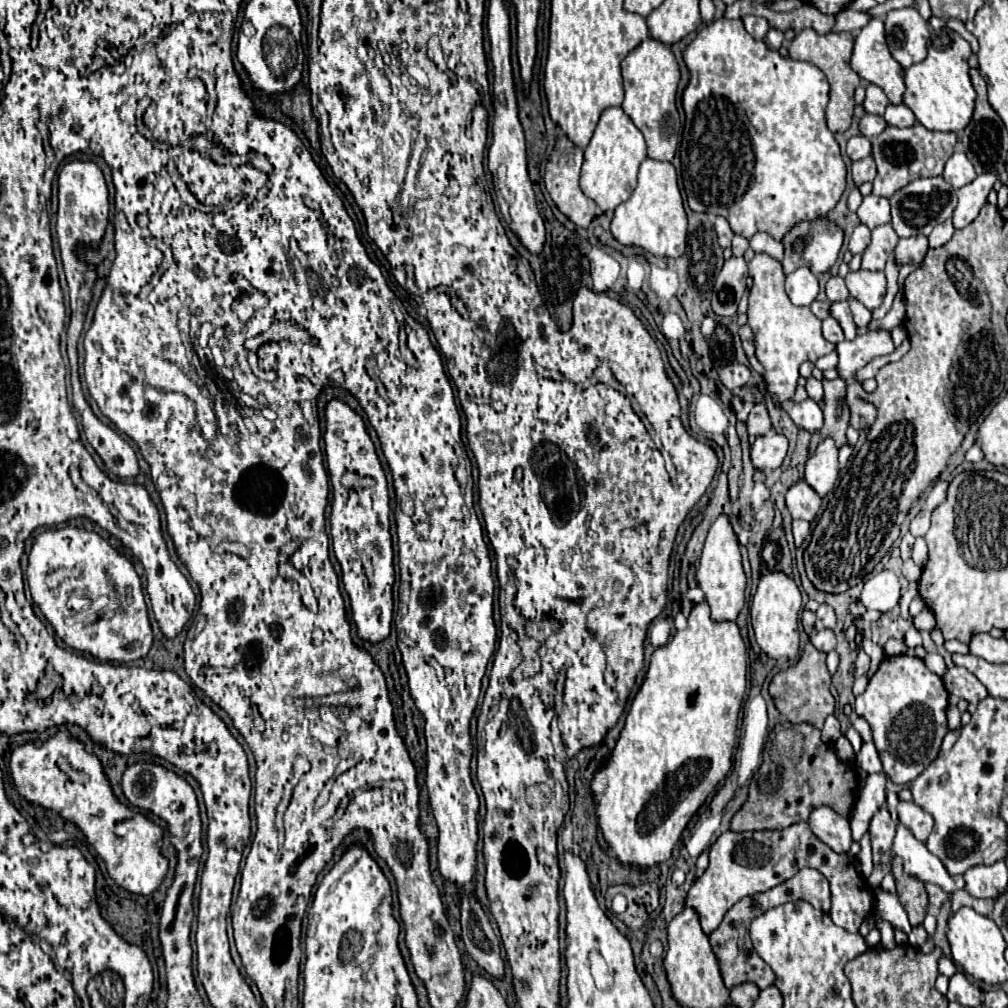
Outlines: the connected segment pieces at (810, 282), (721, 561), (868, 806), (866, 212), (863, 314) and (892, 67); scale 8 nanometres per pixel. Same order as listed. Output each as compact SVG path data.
M808 267L786 273L786 291L794 303L812 303L818 295L818 279Z
M720 515L708 531L706 545L704 545L702 557L700 557L700 567L696 573L696 581L706 595L706 603L710 605L712 619L714 621L736 621L740 609L744 607L746 575L744 575L742 563L740 563L738 539L732 531L730 521L724 515Z
M874 773L866 779L864 787L860 789L856 803L854 803L854 809L850 813L850 825L852 825L854 841L860 841L864 831L868 829L870 817L884 805L884 801L886 801L884 783L886 783L886 775Z
M876 195L864 197L862 205L858 207L858 217L860 217L860 223L866 225L868 229L874 229L878 225L888 223L890 221L890 205L888 205L888 199L876 197Z
M852 299L850 301L850 311L852 311L852 317L854 317L854 323L856 323L856 327L858 329L864 329L864 327L868 327L868 323L870 323L870 311L864 307L864 305L860 305L860 301L856 301L856 299Z
M872 17L870 23L860 29L860 33L854 39L850 65L864 81L878 85L886 93L890 103L902 103L904 71L886 47L882 19Z

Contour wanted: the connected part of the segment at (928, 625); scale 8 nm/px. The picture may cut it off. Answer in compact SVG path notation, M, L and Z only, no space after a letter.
M924 609L920 615L914 617L914 627L918 631L932 631L934 625L936 625L936 621L934 621L934 615L930 609Z

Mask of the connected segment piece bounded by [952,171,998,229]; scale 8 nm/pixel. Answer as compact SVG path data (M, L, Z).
M988 171L988 173L978 175L972 183L964 185L958 191L958 205L956 205L954 215L952 215L956 229L962 229L964 225L968 225L976 219L980 207L986 203L988 193L992 191L996 181L998 181L998 173Z

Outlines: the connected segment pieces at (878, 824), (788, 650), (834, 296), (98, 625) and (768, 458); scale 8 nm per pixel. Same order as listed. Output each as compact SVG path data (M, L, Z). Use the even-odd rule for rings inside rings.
M882 807L870 821L870 843L874 853L874 871L870 875L870 885L878 887L882 877L890 871L892 861L892 839L896 833L896 823L890 819L886 807Z
M768 573L760 579L750 607L750 619L756 643L770 659L796 659L798 655L798 613L802 609L802 595L792 577L782 573Z
M840 275L828 279L828 283L826 283L826 295L828 295L828 301L848 299L848 289L846 289L844 279Z
M70 525L42 531L28 553L26 577L34 603L68 647L90 653L100 661L118 663L130 663L148 653L152 629L140 577L134 565L98 533ZM74 596L88 599L89 605L82 611L68 609L66 601Z
M770 431L764 437L756 437L756 441L750 447L750 457L752 457L754 467L766 473L782 465L786 457L786 449L788 449L786 437Z

